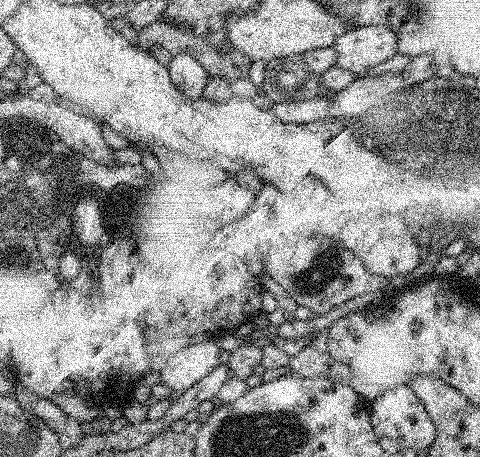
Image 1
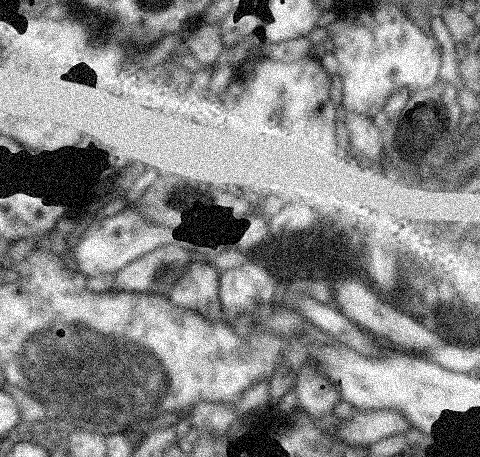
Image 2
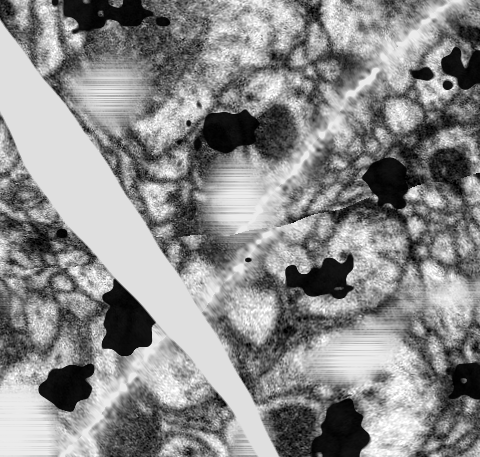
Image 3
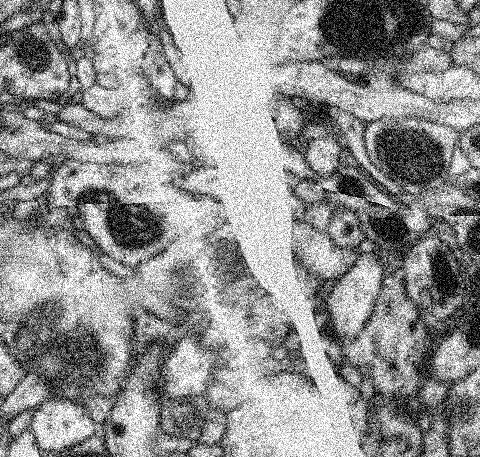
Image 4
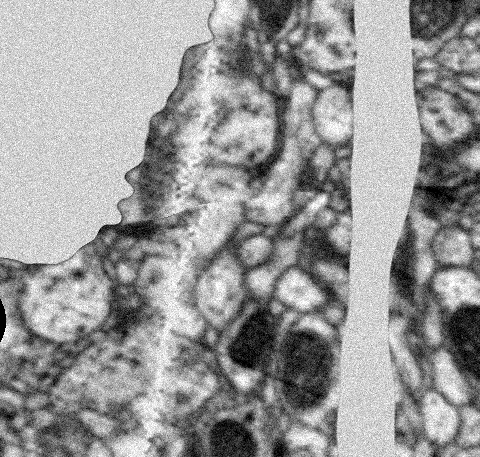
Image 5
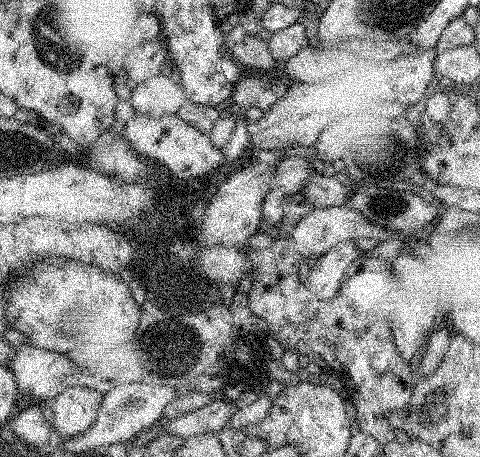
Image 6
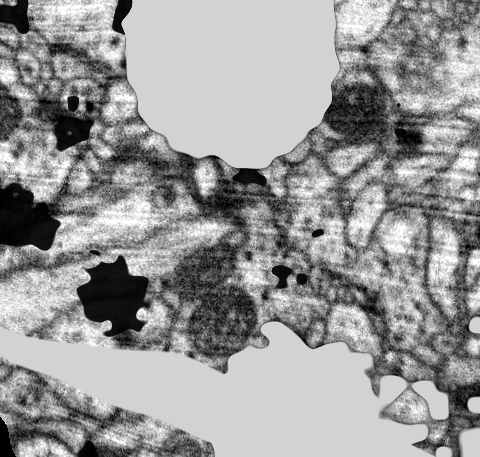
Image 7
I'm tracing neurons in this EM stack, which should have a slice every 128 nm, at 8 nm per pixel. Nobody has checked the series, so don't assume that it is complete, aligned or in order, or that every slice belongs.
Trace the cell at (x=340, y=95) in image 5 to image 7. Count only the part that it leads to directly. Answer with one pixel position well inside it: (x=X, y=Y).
(x=125, y=99)

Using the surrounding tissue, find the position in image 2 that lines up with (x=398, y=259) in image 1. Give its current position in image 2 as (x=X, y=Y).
(x=87, y=243)

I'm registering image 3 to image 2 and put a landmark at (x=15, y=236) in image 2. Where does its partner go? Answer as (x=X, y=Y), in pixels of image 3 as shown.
(x=325, y=13)

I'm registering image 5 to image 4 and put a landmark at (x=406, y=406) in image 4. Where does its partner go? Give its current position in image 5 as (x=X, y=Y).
(x=69, y=383)

